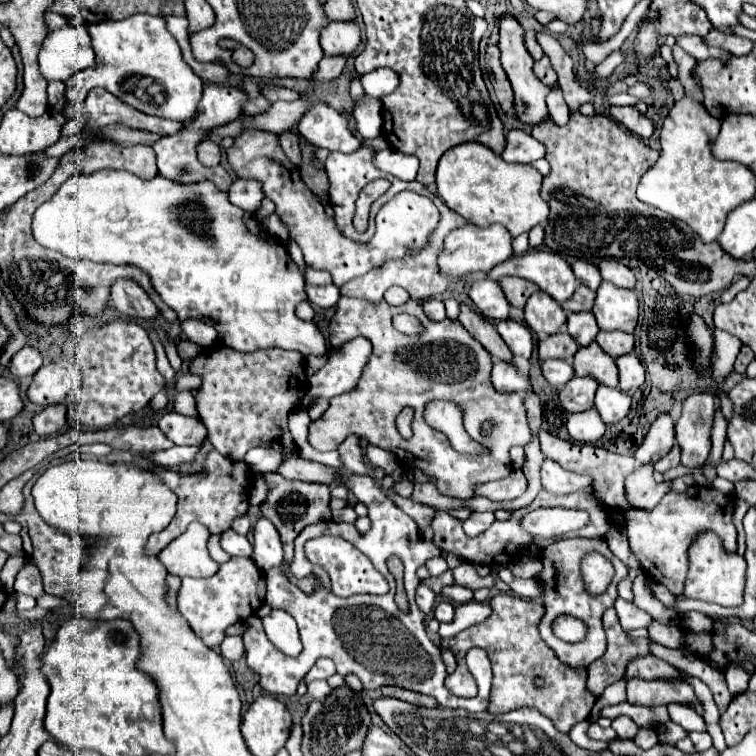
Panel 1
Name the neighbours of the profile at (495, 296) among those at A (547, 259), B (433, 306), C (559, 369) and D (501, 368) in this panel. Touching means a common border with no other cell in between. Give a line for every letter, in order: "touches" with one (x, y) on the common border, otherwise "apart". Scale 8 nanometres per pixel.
A: touches (491, 278)
B: apart
C: apart
D: apart

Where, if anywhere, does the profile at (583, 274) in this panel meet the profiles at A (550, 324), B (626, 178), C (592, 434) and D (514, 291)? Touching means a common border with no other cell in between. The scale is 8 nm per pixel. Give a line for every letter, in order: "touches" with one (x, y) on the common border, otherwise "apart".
A: apart
B: touches (585, 258)
C: apart
D: apart

